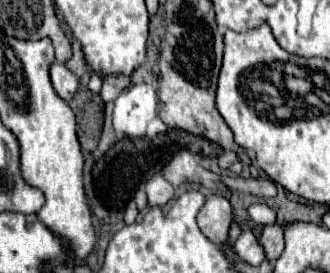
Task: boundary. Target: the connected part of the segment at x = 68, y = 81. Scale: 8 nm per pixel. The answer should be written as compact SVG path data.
M52 63L50 65L50 79L54 85L54 91L62 99L72 99L78 89L78 79L72 75L72 71L64 63Z

